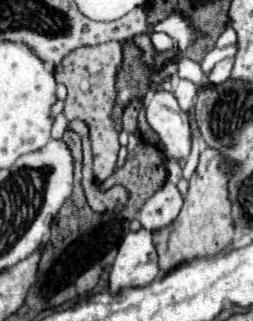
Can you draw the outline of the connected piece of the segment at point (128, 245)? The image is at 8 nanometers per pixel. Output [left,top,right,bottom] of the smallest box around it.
[108,229,160,293]

